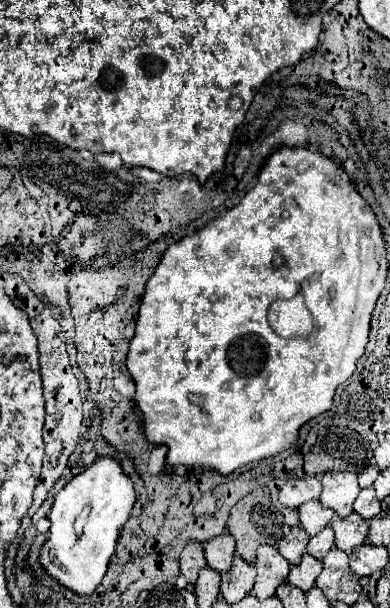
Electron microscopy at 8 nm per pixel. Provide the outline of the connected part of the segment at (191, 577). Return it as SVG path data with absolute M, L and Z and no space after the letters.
M188 542L182 556L180 556L180 572L182 576L188 578L190 584L196 582L198 572L206 568L206 558L204 558L204 548L200 542Z

